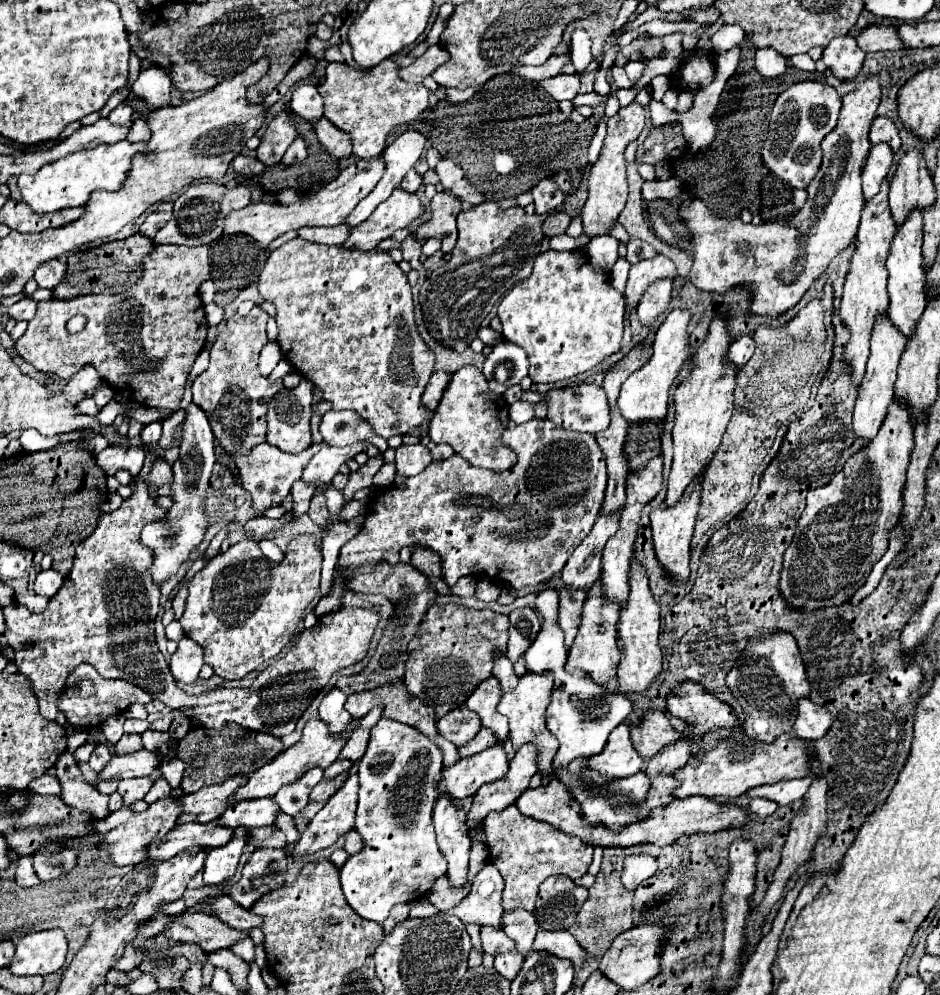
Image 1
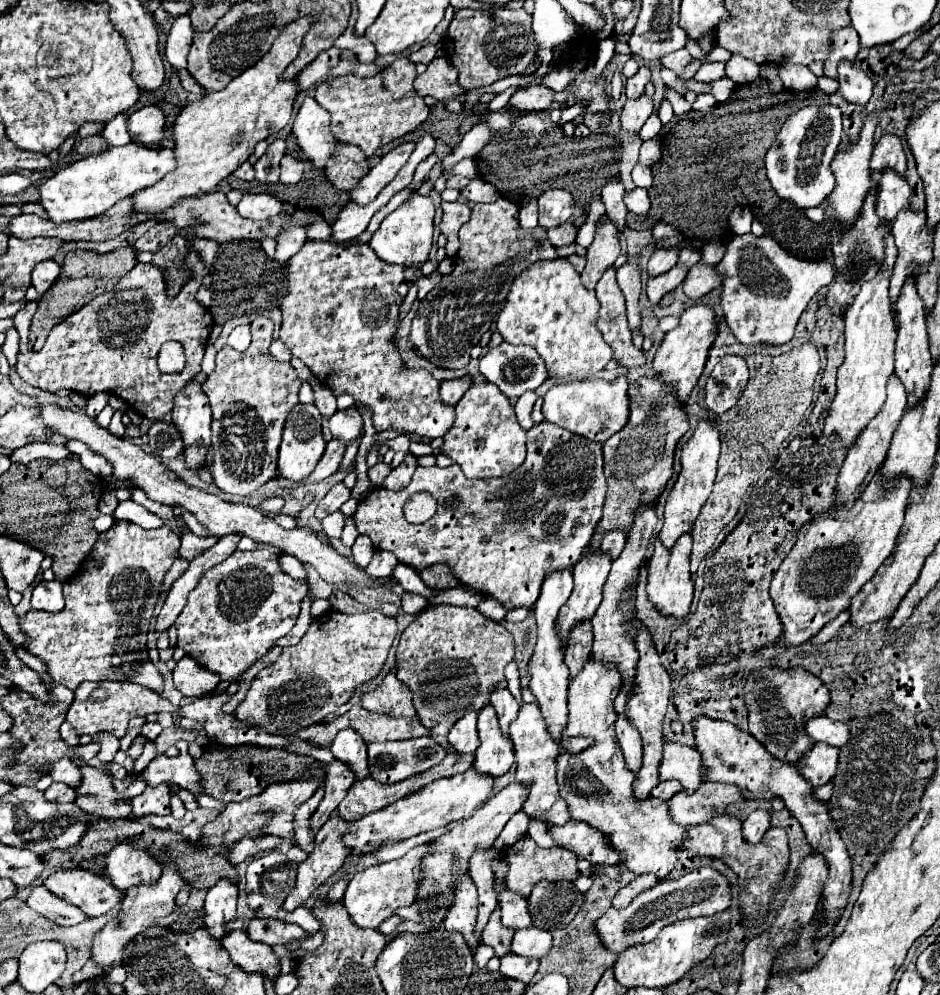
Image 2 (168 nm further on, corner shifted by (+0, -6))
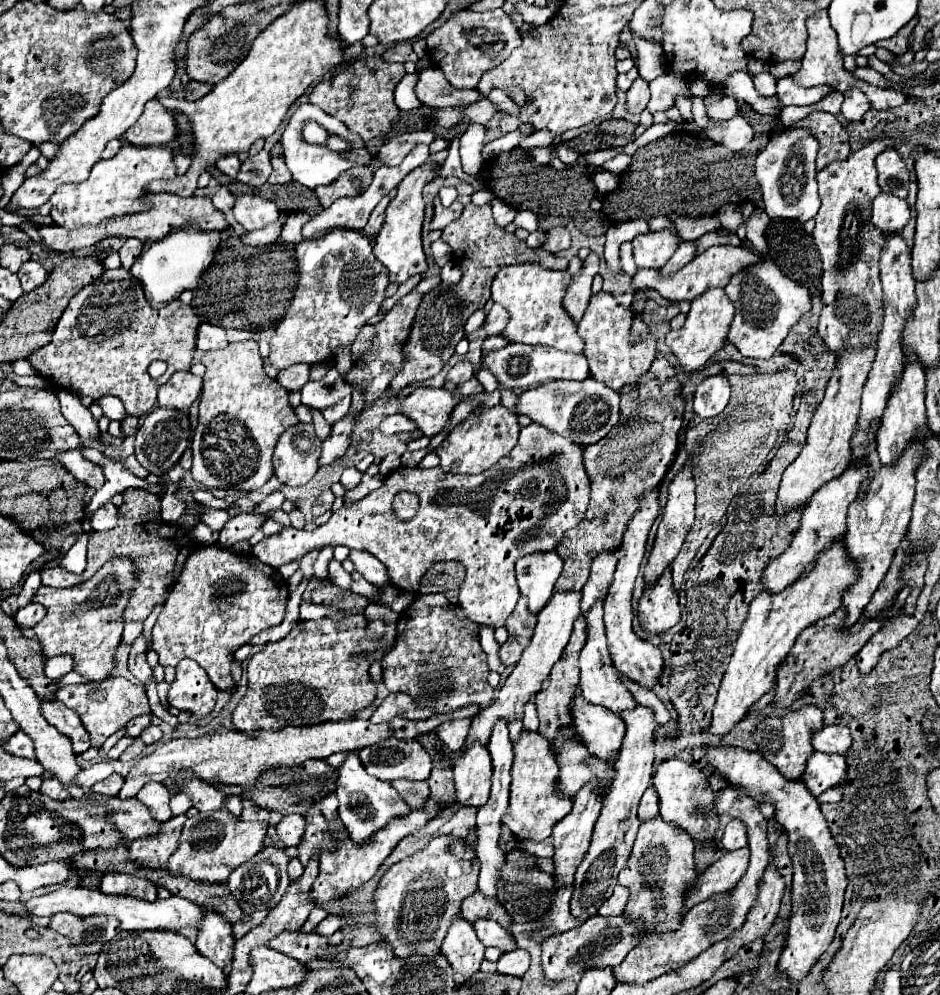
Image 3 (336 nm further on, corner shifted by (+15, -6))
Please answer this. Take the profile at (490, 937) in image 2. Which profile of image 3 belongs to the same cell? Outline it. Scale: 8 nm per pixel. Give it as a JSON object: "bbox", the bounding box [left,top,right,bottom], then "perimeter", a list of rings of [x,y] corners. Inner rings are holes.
{"bbox":[461,890,511,928],"perimeter":[[[479,890],[463,900],[463,904],[461,904],[461,916],[467,922],[475,922],[477,918],[493,918],[503,928],[511,924],[511,918],[505,912],[505,908],[499,902],[493,902],[493,898],[485,898]]]}

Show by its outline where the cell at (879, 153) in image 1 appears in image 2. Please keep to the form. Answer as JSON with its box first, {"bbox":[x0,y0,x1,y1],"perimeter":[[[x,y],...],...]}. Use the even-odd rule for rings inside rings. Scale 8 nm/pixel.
{"bbox":[876,170,912,222],"perimeter":[[[882,170],[876,178],[876,214],[892,222],[900,210],[908,208],[912,190],[908,182],[896,174],[896,170]]]}

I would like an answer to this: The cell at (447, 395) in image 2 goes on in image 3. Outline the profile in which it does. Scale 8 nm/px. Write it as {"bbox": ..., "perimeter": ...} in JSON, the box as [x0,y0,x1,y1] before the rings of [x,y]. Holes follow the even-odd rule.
{"bbox":[447,360,475,384],"perimeter":[[[461,360],[459,364],[455,364],[449,374],[447,374],[447,382],[453,382],[453,384],[461,384],[469,378],[473,378],[475,374],[475,366],[469,362],[469,360]]]}

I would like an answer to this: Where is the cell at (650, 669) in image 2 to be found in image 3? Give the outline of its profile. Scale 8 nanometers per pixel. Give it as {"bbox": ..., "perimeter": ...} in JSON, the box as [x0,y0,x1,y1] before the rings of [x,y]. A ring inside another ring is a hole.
{"bbox":[571,706,657,924],"perimeter":[[[637,706],[635,710],[621,712],[621,718],[627,724],[627,732],[619,750],[619,760],[615,764],[617,774],[607,794],[601,816],[595,824],[591,846],[575,872],[575,892],[571,898],[571,914],[579,920],[579,924],[583,924],[591,916],[597,916],[597,910],[601,908],[601,904],[611,898],[617,882],[617,874],[627,866],[627,860],[637,836],[637,828],[639,828],[637,804],[643,792],[651,786],[653,750],[655,750],[653,730],[657,726],[655,716],[649,708]]]}

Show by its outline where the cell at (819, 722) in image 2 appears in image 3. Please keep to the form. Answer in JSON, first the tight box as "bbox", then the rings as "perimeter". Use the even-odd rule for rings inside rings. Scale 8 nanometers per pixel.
{"bbox":[813,726,851,754],"perimeter":[[[823,726],[813,734],[813,748],[825,754],[847,754],[851,742],[851,730],[845,726]]]}

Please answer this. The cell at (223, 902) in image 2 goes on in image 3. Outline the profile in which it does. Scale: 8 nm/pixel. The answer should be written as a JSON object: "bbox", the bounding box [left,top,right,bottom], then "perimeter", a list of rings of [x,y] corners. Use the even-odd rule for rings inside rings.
{"bbox":[195,910,235,968],"perimeter":[[[203,910],[205,918],[199,926],[199,936],[195,942],[195,948],[201,956],[217,964],[219,968],[225,968],[233,962],[233,946],[235,936],[231,930],[231,924],[227,924],[221,914],[213,914],[213,910]]]}

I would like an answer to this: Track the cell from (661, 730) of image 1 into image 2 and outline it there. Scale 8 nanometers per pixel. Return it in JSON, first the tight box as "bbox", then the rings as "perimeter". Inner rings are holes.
{"bbox":[660,740,702,792],"perimeter":[[[664,740],[664,758],[660,762],[660,780],[680,780],[686,792],[694,792],[702,782],[702,764],[696,748]]]}

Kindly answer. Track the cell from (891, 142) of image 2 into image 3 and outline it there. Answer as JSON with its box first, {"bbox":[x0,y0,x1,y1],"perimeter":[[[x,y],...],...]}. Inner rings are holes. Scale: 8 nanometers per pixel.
{"bbox":[877,150,911,198],"perimeter":[[[885,150],[877,156],[877,172],[879,186],[883,192],[893,194],[897,198],[907,198],[911,174],[903,162],[903,158],[895,150]]]}

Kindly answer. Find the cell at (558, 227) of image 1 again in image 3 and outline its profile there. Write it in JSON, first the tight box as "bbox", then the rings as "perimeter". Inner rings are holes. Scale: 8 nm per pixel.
{"bbox":[545,228,571,252],"perimeter":[[[551,228],[547,232],[547,240],[545,240],[545,250],[547,252],[561,252],[561,250],[567,250],[571,246],[571,236],[569,236],[569,230],[567,228]]]}

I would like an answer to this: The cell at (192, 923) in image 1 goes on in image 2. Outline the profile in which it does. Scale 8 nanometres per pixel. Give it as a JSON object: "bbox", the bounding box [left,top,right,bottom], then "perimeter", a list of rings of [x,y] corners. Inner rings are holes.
{"bbox":[222,930,280,978],"perimeter":[[[244,930],[228,932],[222,938],[222,946],[228,950],[232,962],[246,972],[260,972],[268,978],[276,978],[280,974],[280,960],[272,954],[272,948],[268,944],[252,942]]]}

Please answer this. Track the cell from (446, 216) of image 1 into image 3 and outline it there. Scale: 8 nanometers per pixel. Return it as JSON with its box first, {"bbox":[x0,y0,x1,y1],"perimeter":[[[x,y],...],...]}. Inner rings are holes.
{"bbox":[431,196,463,230],"perimeter":[[[437,196],[435,198],[435,216],[433,216],[433,222],[431,222],[431,230],[443,230],[449,222],[453,222],[461,216],[461,210],[463,210],[461,202],[455,200],[449,208],[445,208],[439,200],[439,196]]]}

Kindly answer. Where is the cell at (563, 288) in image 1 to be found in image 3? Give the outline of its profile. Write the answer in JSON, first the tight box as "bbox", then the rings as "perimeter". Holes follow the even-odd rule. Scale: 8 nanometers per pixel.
{"bbox":[491,264,583,352],"perimeter":[[[519,264],[519,266],[505,266],[491,288],[493,302],[505,306],[511,314],[511,320],[503,334],[509,342],[523,342],[523,344],[541,344],[551,346],[563,352],[583,352],[583,340],[577,334],[577,326],[563,310],[563,296],[569,286],[571,276],[563,272],[545,270],[539,264]]]}

